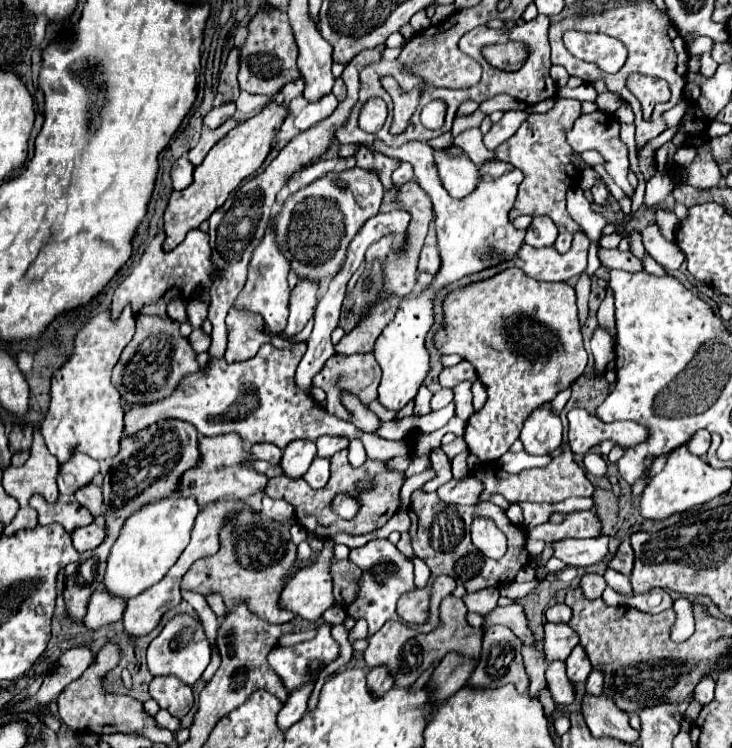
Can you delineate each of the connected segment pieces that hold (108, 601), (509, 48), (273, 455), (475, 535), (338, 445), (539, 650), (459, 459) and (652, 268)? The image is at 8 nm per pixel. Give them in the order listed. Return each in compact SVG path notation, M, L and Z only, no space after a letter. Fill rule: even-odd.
M97 589L89 601L89 611L83 621L85 621L87 629L99 629L103 625L115 623L123 617L125 605L127 605L127 601L123 601L123 597L111 595L105 589Z
M509 41L503 45L487 45L481 49L481 55L489 65L501 71L519 71L529 55L529 47L519 41Z
M257 443L251 447L251 453L255 455L255 459L263 459L263 461L269 461L273 465L277 465L281 461L281 455L283 455L283 451L271 443Z
M476 517L471 525L473 545L487 557L499 559L505 554L505 535L491 519Z
M323 435L317 439L317 455L319 457L333 457L337 451L349 447L347 437L333 437L333 435Z
M535 639L533 647L523 643L523 661L525 661L525 669L529 673L529 695L533 699L539 699L541 691L547 687L547 679L545 679L545 669L547 669L547 661L545 661L545 651L543 651L543 641Z
M462 452L451 461L452 475L455 479L462 479L468 474L467 456L469 452Z
M645 253L641 261L643 261L643 269L645 269L647 273L651 273L651 275L665 275L663 267L661 267L661 265L651 257L651 255L647 255L647 253Z

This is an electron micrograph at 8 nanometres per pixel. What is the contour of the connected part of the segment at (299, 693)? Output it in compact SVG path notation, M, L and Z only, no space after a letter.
M315 681L305 683L299 689L295 689L295 691L289 693L289 699L285 701L283 709L279 711L279 727L281 727L281 731L287 731L293 723L297 723L305 715L307 701L311 697L313 687L315 687Z

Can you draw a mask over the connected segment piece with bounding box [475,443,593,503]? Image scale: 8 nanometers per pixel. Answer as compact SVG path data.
M569 443L561 445L561 455L553 457L549 461L549 465L545 467L537 467L537 469L525 469L521 473L501 473L501 467L497 463L485 463L475 471L475 477L483 483L483 493L479 497L479 503L489 501L491 495L499 493L505 495L505 499L509 501L533 501L533 503L557 503L563 501L567 497L581 497L581 495L593 495L593 485L591 481L585 477L585 471L573 461L573 453L569 449Z

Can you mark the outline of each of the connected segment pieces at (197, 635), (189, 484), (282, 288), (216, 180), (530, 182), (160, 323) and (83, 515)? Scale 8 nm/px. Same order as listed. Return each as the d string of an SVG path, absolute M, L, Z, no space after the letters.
M179 613L167 621L163 631L151 641L147 649L147 665L153 675L175 675L183 683L193 685L209 665L211 657L211 643L205 635L199 617L191 617L187 613Z
M227 433L219 437L201 437L199 449L203 455L203 463L199 463L195 471L187 471L187 475L183 475L183 483L179 485L179 495L191 495L197 499L199 505L207 505L225 497L245 499L257 491L263 491L267 475L251 467L253 455L249 453L245 441L239 435Z
M267 225L267 231L261 239L261 243L257 245L257 249L251 255L249 261L249 275L247 275L247 283L241 289L241 293L235 299L235 309L241 311L253 311L257 315L263 317L263 321L271 327L271 331L281 333L287 325L287 303L289 303L289 285L287 285L287 273L289 273L289 259L283 255L279 243L277 243L277 235L275 229L271 225Z
M297 79L295 83L287 83L287 87L283 87L283 91L281 91L285 95L285 103L281 107L275 101L271 101L271 103L265 105L265 109L259 115L247 119L245 123L239 123L229 135L225 135L207 153L207 157L203 159L203 163L193 173L193 183L187 189L183 189L183 191L173 191L171 193L169 205L167 205L165 213L163 213L163 221L165 221L163 223L163 231L165 231L163 251L175 249L185 239L185 235L191 229L197 229L203 221L207 221L211 217L211 213L215 209L219 209L227 201L229 193L245 177L249 177L251 173L255 173L263 165L267 153L271 151L271 145L275 141L275 135L277 135L279 127L285 121L285 115L289 111L289 101L293 97L301 95L303 93L303 87L305 87L305 83L301 79Z
M557 97L555 107L551 111L543 115L537 115L537 113L529 115L523 121L523 125L517 129L517 133L495 149L497 159L511 163L513 167L521 169L525 175L519 187L515 207L511 211L511 221L517 219L519 215L533 215L533 217L549 215L555 225L565 225L571 233L579 231L579 225L567 215L567 209L565 209L565 193L571 185L575 185L575 181L579 181L579 171L571 163L573 149L563 135L563 131L567 131L567 127L575 123L579 115L581 115L581 101Z
M137 315L137 331L133 341L123 349L119 363L113 371L113 383L121 397L129 403L153 403L175 391L175 383L183 375L199 371L197 353L193 351L189 337L179 333L179 323L161 319L159 315Z
M33 495L31 507L37 509L37 513L39 513L39 525L59 523L69 533L83 527L83 525L93 523L93 515L83 505L79 505L77 501L57 499L55 503L47 503L43 495Z

